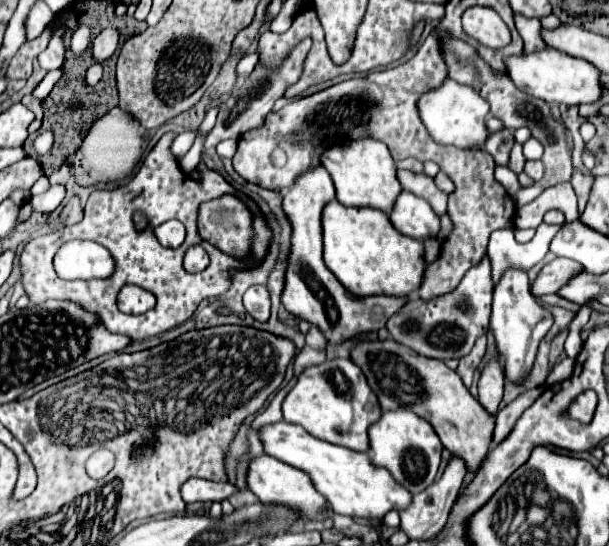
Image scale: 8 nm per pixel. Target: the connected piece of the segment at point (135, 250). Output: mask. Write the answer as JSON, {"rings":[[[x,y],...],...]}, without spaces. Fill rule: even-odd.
{"rings":[[[167,133],[161,137],[161,141],[155,145],[155,149],[145,157],[139,171],[131,177],[131,181],[115,191],[101,191],[95,189],[87,201],[85,217],[81,223],[73,227],[65,227],[61,231],[43,235],[27,243],[27,247],[21,253],[21,273],[23,273],[23,285],[27,295],[31,297],[31,303],[43,303],[47,299],[71,299],[83,305],[87,311],[93,311],[99,315],[99,319],[105,323],[105,327],[111,333],[123,333],[129,335],[133,341],[147,339],[153,335],[159,335],[163,331],[169,331],[195,313],[201,299],[221,295],[229,289],[229,273],[231,269],[239,269],[241,261],[235,257],[225,255],[223,251],[217,251],[211,243],[205,243],[199,239],[197,231],[197,207],[209,199],[217,199],[225,195],[225,191],[235,191],[233,185],[229,185],[219,173],[209,171],[203,163],[199,165],[199,171],[203,173],[203,181],[197,183],[189,175],[185,175],[175,161],[175,157],[169,153],[169,145],[173,141],[175,133]],[[143,211],[153,225],[161,225],[169,219],[179,219],[187,227],[187,239],[177,249],[163,247],[155,233],[151,229],[137,233],[133,227],[133,213]],[[71,239],[91,239],[107,247],[117,263],[115,273],[109,279],[91,279],[91,281],[61,281],[53,269],[53,255],[57,249],[71,241]],[[191,245],[203,245],[203,249],[211,257],[211,265],[195,275],[189,275],[183,269],[183,255],[187,247]],[[133,283],[147,291],[151,291],[157,297],[157,305],[143,313],[143,315],[125,315],[117,309],[117,293],[123,285]]]}

